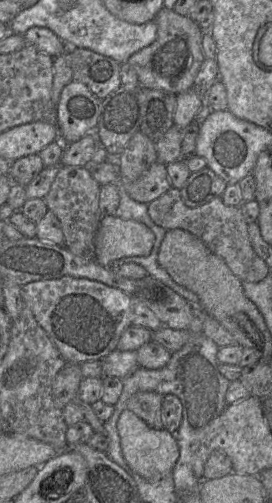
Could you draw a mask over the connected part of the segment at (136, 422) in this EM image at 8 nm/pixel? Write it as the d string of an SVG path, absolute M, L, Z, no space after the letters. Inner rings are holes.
M128 409L121 413L117 427L124 458L135 473L151 481L158 481L171 475L179 458L179 447L175 433L166 429L151 428Z

